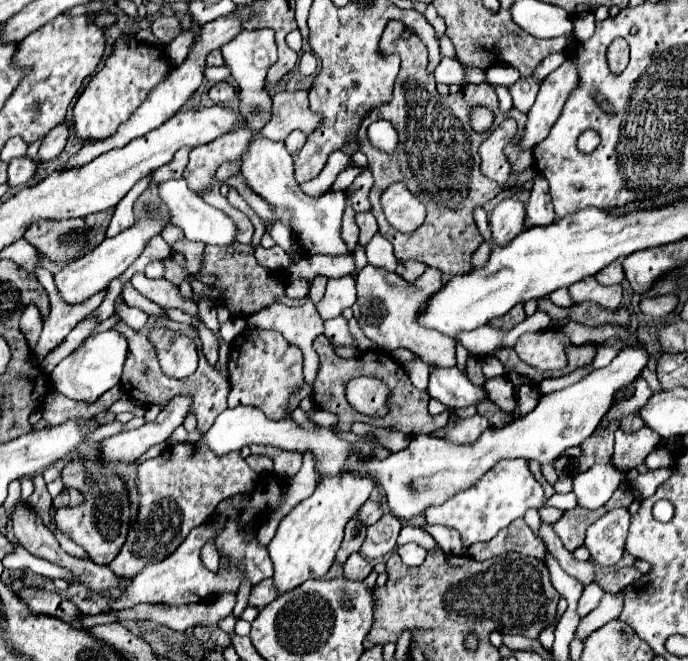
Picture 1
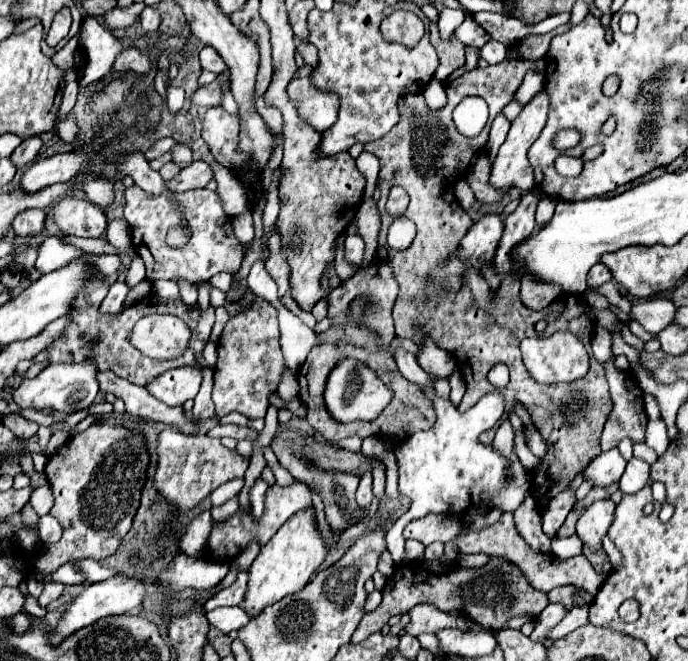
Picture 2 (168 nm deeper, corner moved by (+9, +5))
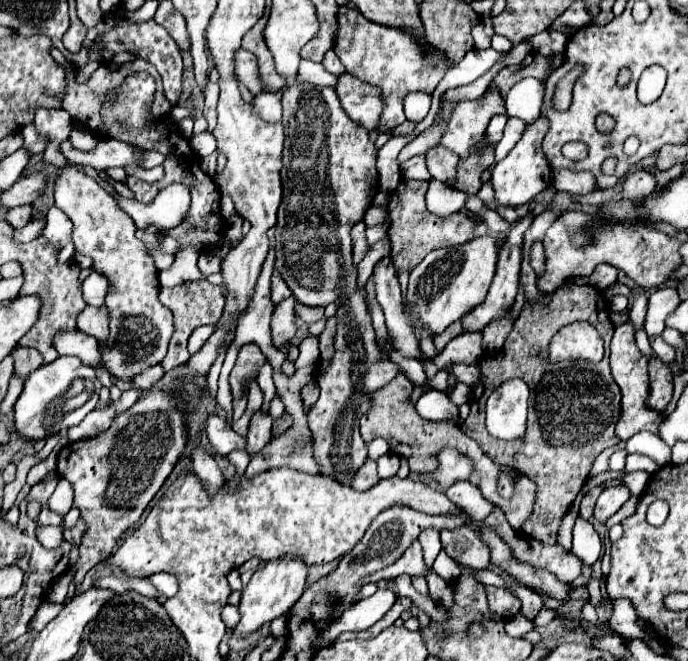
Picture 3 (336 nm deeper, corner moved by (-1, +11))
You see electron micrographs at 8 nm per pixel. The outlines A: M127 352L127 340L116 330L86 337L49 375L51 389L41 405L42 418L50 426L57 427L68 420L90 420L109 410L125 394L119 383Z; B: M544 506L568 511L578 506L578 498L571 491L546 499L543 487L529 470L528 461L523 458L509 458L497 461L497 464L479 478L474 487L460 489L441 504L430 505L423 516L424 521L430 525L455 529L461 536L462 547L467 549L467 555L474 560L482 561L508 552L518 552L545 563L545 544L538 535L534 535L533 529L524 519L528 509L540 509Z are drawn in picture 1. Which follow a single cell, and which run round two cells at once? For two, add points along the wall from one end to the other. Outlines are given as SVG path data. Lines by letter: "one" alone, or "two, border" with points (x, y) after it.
A: two, border (118, 384), (110, 387), (92, 402), (70, 400), (54, 388), (51, 388)
B: two, border (523, 518), (517, 518), (492, 538), (473, 543), (468, 549)

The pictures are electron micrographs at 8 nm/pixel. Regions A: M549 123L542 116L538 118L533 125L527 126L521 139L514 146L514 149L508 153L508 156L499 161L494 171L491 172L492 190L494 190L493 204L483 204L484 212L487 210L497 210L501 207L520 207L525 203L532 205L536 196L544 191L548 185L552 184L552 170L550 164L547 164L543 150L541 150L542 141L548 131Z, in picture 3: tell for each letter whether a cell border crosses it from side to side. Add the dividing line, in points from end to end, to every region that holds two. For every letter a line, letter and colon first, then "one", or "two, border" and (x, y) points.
A: one

